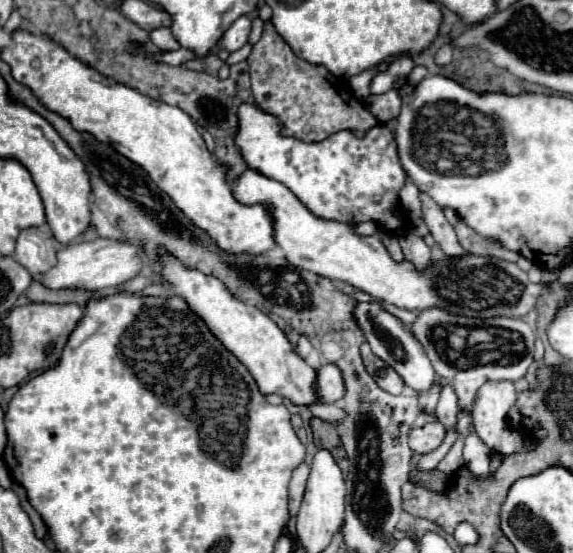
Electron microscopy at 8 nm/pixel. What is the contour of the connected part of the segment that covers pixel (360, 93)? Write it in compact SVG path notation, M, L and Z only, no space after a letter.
M387 64L375 68L375 70L367 70L367 72L361 72L361 74L353 76L353 78L349 78L349 86L351 86L351 90L353 90L353 96L359 98L359 100L365 100L365 98L369 96L369 82L371 82L371 78L373 78L379 70L385 70L385 68L387 68Z

